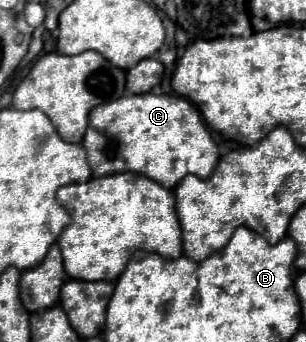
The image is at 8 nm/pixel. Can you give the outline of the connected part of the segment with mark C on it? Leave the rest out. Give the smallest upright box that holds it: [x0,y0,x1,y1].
[83,94,219,190]

